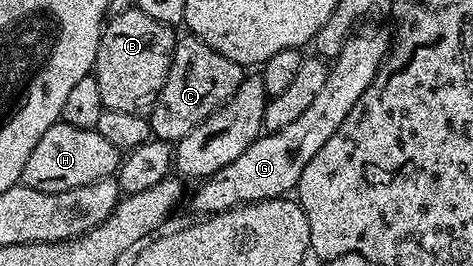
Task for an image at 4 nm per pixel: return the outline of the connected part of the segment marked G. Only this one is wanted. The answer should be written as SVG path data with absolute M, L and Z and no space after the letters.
M366 23L354 30L337 57L333 58L328 79L324 79L324 88L297 119L280 131L257 137L244 155L232 159L228 167L216 171L199 184L202 186L194 197L194 209L198 215L223 213L225 209L235 209L238 205L267 201L289 194L297 186L312 155L316 155L332 135L336 135L336 127L348 119L348 111L356 107L356 99L368 91L372 79L376 79L378 66L390 51L391 38L378 37L378 29L374 25L377 24Z

